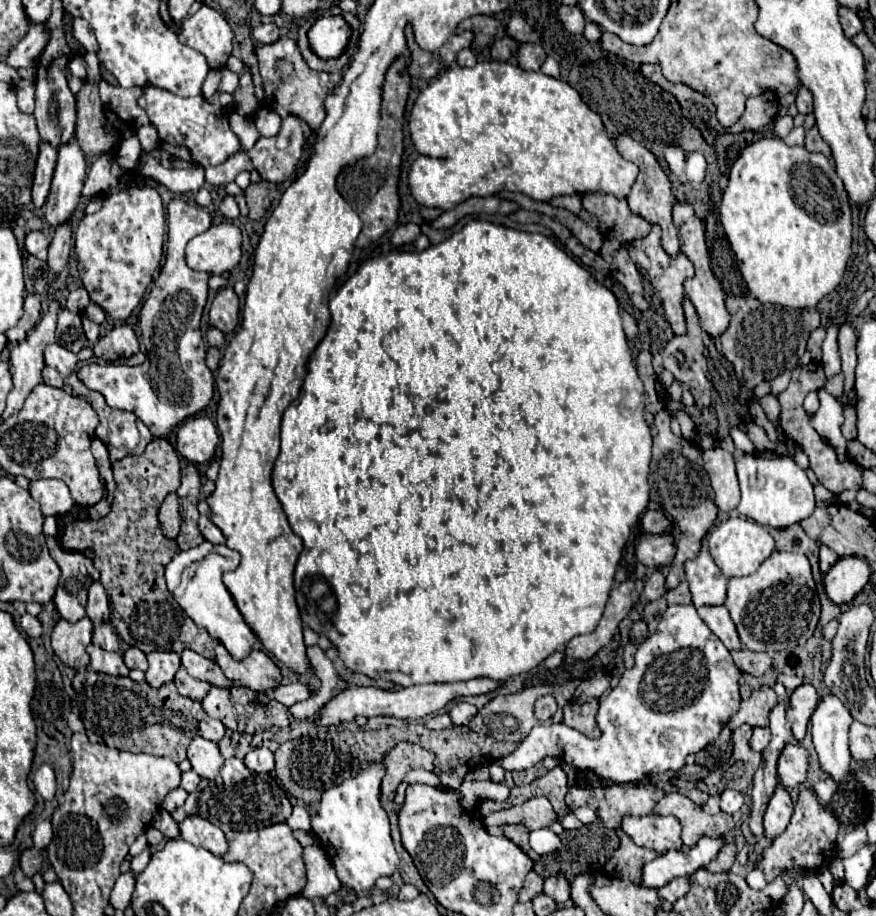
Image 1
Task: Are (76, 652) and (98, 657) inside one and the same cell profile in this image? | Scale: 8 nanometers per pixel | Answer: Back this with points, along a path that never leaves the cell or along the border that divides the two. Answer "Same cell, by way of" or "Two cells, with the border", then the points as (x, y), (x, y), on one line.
Two cells, with the border (89, 667), (90, 657), (87, 653), (87, 647), (91, 643)

